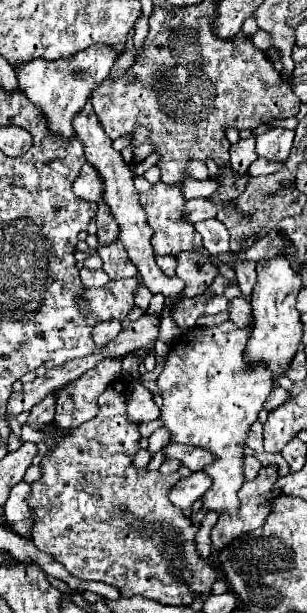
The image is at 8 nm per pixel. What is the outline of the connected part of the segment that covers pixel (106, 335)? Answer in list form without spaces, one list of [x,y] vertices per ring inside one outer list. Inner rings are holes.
[[[109,320],[109,322],[99,324],[99,326],[93,330],[93,338],[95,338],[97,348],[103,350],[119,332],[121,332],[121,322],[119,322],[119,320]]]

